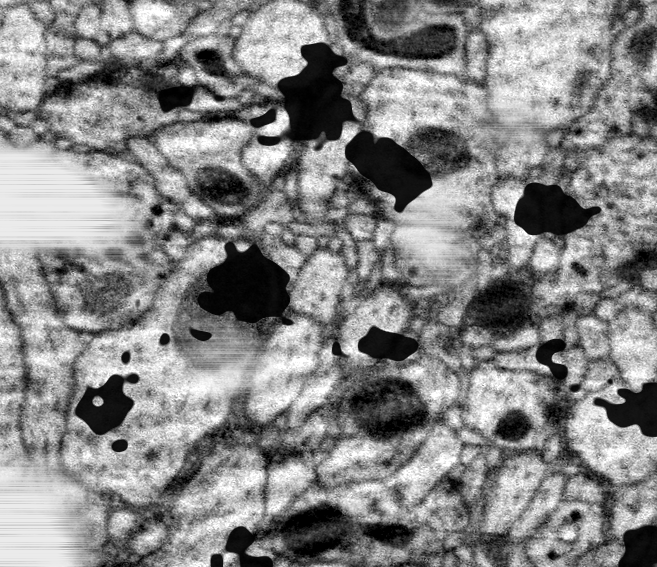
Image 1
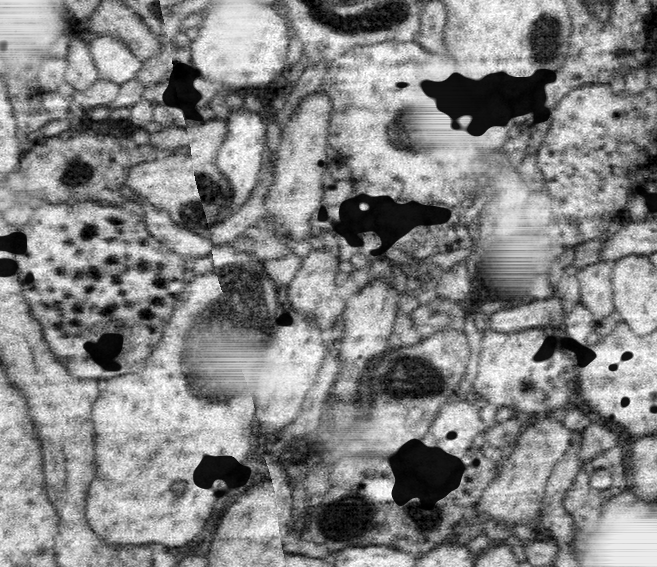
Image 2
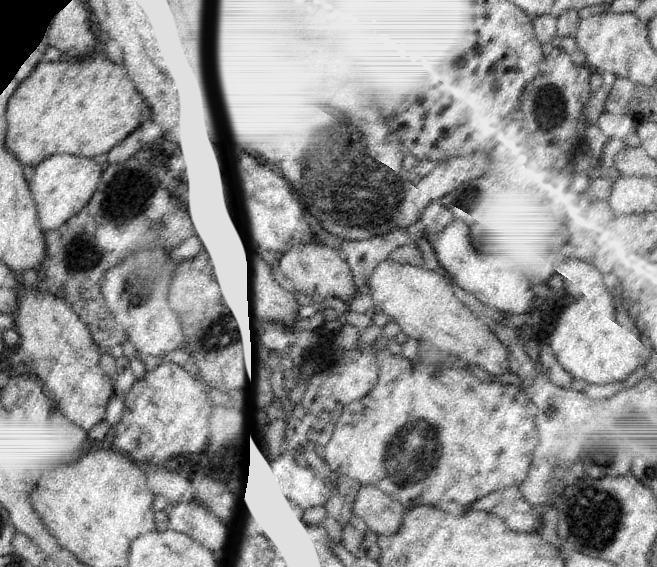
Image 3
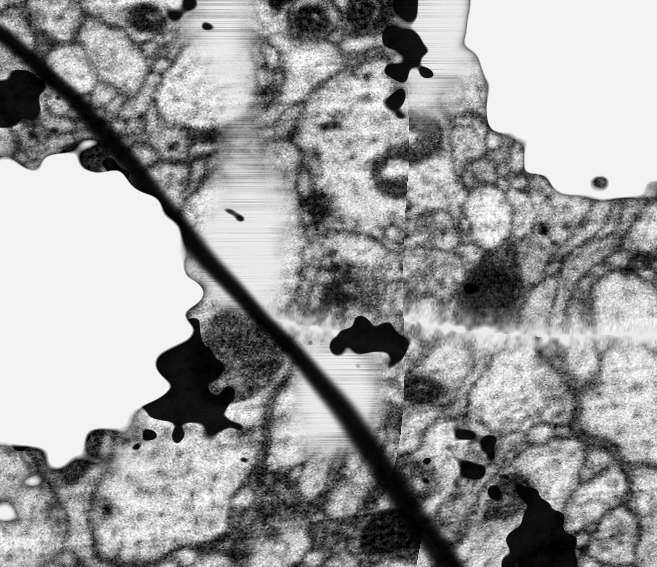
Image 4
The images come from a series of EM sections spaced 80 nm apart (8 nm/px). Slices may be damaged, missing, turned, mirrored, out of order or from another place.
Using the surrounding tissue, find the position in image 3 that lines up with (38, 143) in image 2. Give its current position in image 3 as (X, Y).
(597, 93)

